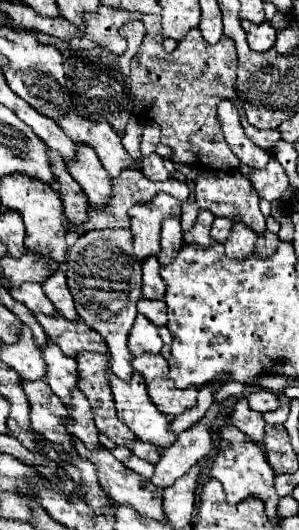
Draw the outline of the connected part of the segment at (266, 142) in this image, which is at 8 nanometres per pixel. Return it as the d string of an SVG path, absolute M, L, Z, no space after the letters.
M241 120L241 124L243 124L243 128L245 128L247 138L249 138L253 144L257 144L259 148L267 150L267 152L271 152L271 146L273 146L275 142L283 140L281 134L279 134L279 130L257 130L257 128L251 126L247 120Z

